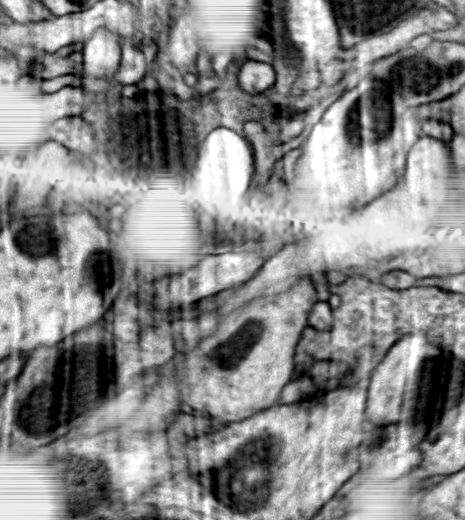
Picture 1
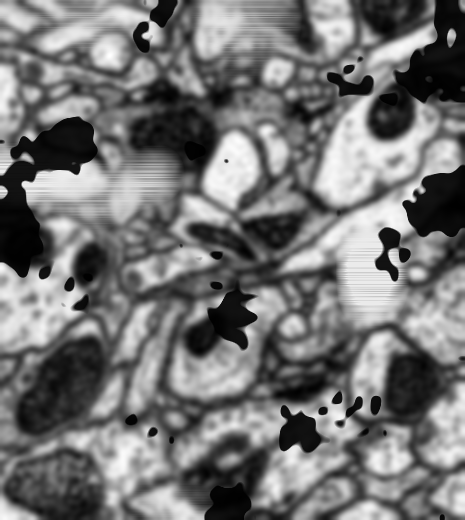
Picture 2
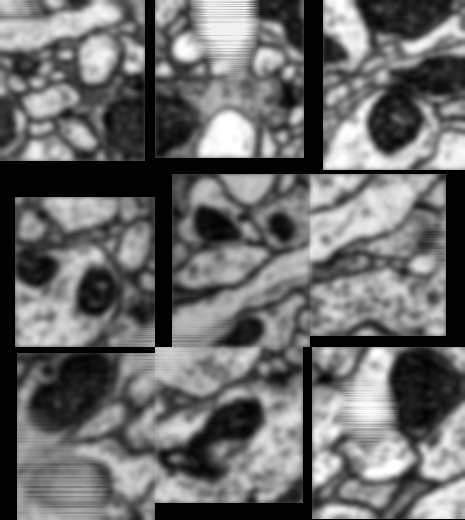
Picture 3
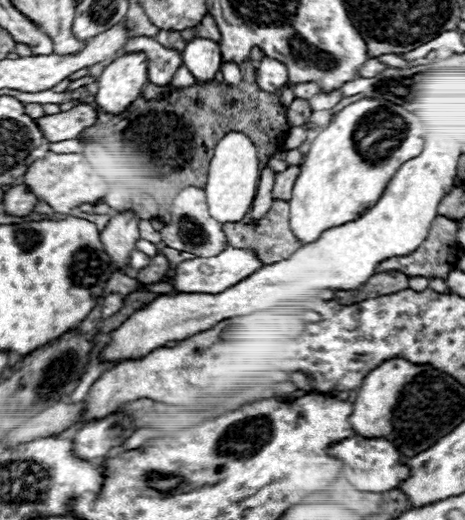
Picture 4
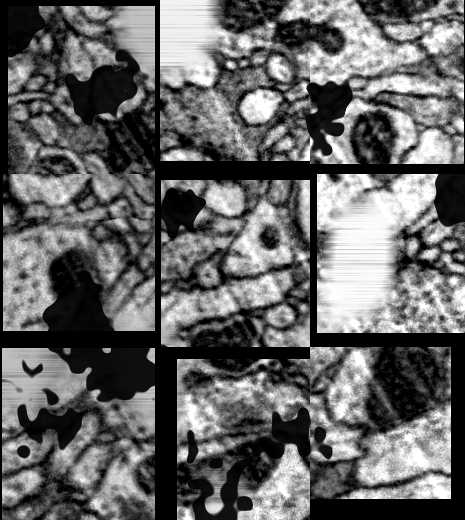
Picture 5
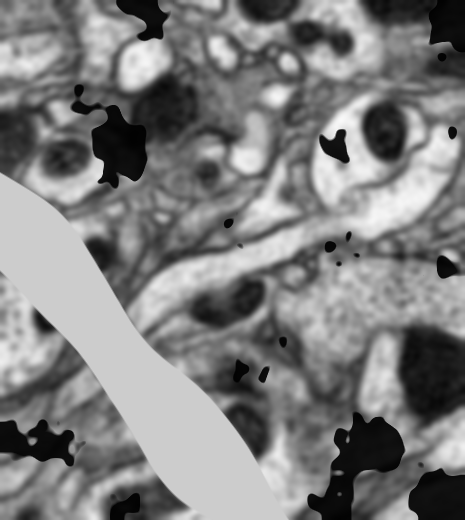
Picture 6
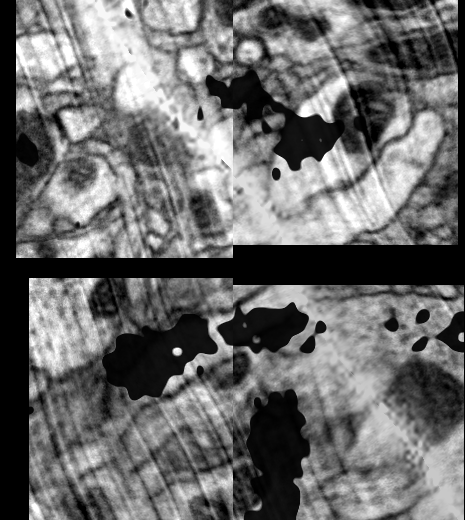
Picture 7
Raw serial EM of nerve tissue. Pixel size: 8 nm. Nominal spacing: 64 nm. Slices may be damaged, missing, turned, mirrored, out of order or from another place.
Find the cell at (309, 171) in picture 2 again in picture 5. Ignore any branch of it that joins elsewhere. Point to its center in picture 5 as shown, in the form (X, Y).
(281, 188)

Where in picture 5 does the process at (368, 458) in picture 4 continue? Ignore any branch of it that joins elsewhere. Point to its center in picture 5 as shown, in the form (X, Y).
(254, 403)

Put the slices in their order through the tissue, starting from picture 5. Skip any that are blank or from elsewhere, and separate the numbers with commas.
5, 6, 7, 4, 3, 1, 2

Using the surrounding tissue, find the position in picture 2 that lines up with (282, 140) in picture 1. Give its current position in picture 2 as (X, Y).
(296, 145)

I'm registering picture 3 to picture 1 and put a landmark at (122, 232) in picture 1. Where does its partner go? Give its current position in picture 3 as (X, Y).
(122, 246)

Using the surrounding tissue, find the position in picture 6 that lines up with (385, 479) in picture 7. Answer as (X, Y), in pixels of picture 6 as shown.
(402, 419)

